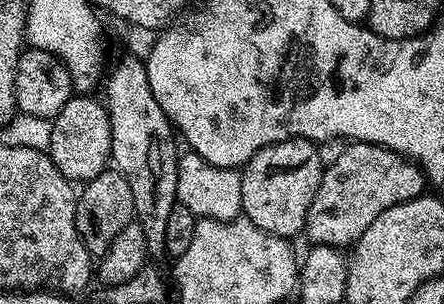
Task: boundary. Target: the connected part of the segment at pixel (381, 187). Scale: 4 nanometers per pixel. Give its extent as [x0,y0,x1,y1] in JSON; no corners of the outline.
[304,141,426,247]

